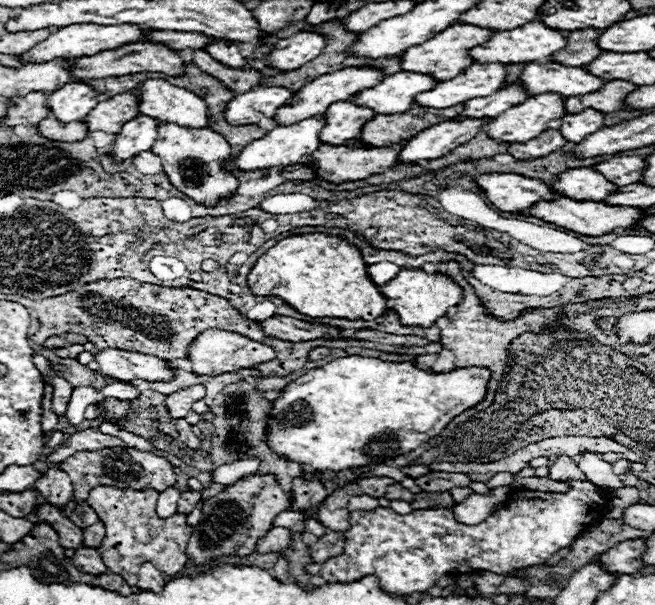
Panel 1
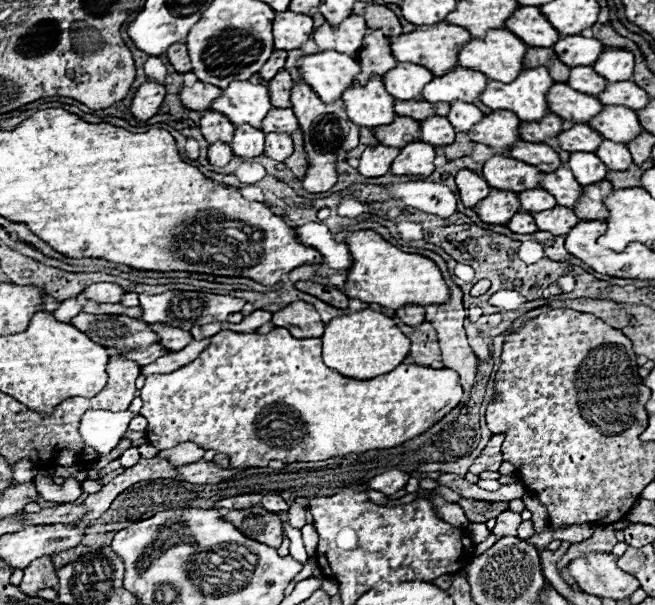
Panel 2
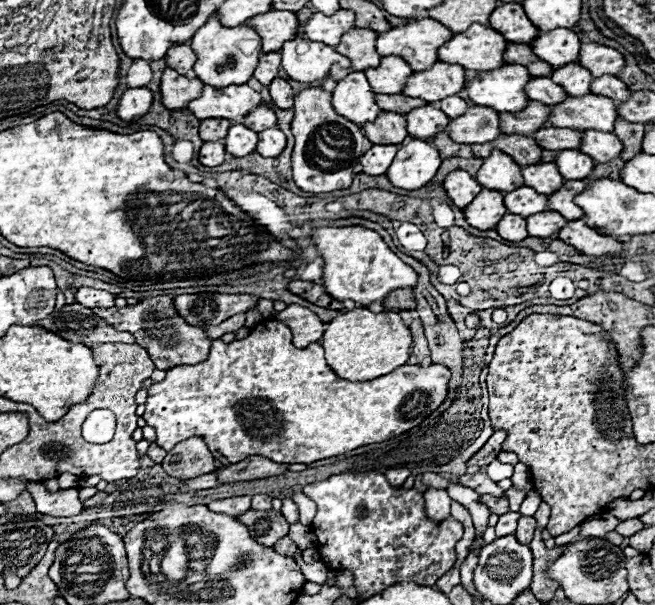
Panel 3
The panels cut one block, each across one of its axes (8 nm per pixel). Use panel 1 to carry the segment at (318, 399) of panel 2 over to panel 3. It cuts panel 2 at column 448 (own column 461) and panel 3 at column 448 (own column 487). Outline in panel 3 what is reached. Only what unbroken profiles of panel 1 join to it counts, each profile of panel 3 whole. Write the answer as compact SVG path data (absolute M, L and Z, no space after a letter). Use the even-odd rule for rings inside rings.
M262 320L248 338L224 344L212 340L208 358L200 364L174 366L166 370L162 382L152 382L148 388L146 410L142 418L158 434L156 444L172 450L184 438L202 436L212 452L224 456L230 464L252 454L264 454L280 464L310 464L322 458L346 454L360 446L384 442L416 428L426 416L440 408L446 400L452 372L442 364L410 366L404 364L390 374L368 382L350 382L338 378L324 360L324 348L316 342L308 348L292 346L292 332L284 322Z

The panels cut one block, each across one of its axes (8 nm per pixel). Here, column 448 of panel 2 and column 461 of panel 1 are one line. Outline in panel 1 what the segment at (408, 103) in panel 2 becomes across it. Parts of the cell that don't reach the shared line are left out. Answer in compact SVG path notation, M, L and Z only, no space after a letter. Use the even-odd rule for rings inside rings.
M454 106L452 110L408 110L404 114L388 114L388 116L376 116L368 120L362 130L358 140L370 146L392 146L402 140L408 140L416 136L420 130L430 128L434 124L452 120L460 114L462 106Z

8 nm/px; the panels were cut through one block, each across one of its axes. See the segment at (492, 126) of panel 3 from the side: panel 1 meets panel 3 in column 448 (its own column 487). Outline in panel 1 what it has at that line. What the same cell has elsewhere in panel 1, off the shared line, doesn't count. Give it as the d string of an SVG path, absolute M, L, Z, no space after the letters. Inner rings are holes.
M536 94L492 118L492 122L486 124L486 134L498 142L528 142L536 138L536 134L540 134L544 128L548 128L550 120L564 116L564 98L560 98L558 94Z

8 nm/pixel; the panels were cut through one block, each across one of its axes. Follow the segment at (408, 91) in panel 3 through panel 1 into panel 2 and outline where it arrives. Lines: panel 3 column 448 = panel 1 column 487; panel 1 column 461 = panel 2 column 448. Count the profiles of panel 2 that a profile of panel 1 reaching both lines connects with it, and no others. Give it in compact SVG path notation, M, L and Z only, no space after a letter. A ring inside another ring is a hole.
M458 66L456 70L448 72L446 76L434 76L428 86L424 86L424 100L438 104L438 102L474 102L484 92L488 78L480 72L468 70Z

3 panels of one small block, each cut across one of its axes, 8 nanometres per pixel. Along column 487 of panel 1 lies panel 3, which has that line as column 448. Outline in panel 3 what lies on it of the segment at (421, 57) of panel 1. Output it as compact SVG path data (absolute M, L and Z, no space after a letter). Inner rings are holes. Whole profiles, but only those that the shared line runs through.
M422 18L380 34L376 48L380 56L400 56L412 70L420 72L438 62L438 48L452 36L454 32L440 22Z

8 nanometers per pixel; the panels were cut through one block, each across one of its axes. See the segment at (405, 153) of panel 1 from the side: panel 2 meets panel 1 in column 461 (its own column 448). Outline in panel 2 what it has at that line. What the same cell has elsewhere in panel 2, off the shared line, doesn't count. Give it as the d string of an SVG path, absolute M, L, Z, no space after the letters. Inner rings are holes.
M430 116L424 122L420 122L422 126L422 142L432 144L432 146L448 146L454 142L454 128L448 122L448 118L444 116Z

